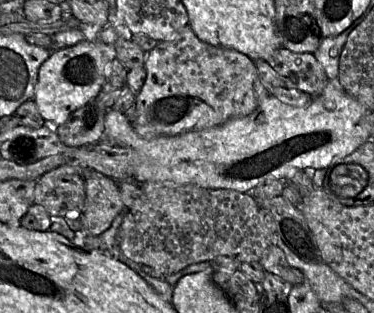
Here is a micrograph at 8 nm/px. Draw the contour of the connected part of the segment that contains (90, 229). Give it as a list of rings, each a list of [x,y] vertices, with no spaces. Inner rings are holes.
[[[95,170],[81,172],[86,188],[81,231],[86,236],[99,236],[126,207],[117,181]]]

